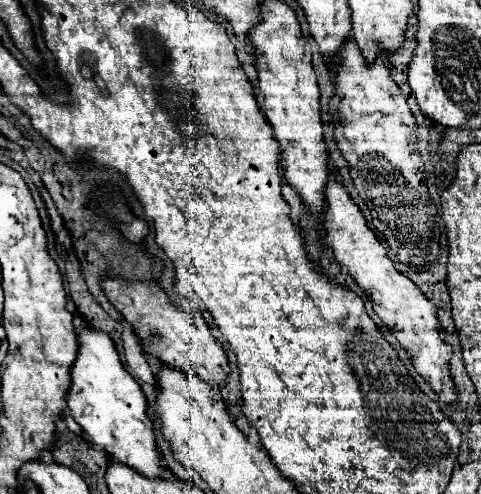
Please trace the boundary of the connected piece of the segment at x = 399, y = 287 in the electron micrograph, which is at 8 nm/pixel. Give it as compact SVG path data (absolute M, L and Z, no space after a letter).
M337 172L331 174L331 180L327 184L327 210L325 210L323 232L325 232L323 242L333 248L335 260L341 266L345 266L351 278L359 284L359 288L365 290L375 314L397 336L401 348L407 350L409 360L413 362L417 374L427 380L427 384L431 386L433 392L437 392L441 402L445 404L459 402L459 396L449 372L451 346L443 342L443 338L439 338L441 324L437 320L435 304L427 300L423 292L407 276L395 270L393 262L387 258L387 250L381 246L377 236L369 230L359 206L349 198Z

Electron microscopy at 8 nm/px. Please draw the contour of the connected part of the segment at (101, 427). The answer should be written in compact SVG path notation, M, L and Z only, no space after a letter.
M85 328L79 336L79 346L67 394L73 420L83 428L87 440L103 448L115 462L133 468L141 476L163 478L163 464L153 432L155 426L147 414L147 398L137 380L123 368L111 338L95 328Z

